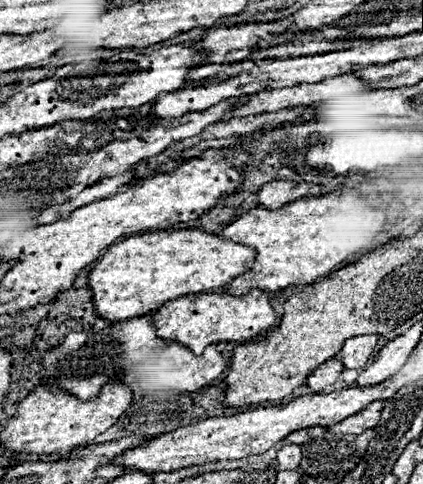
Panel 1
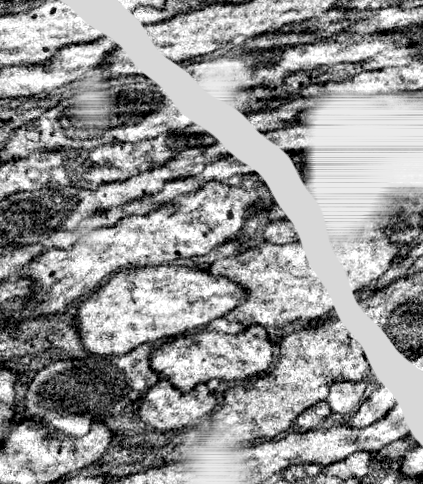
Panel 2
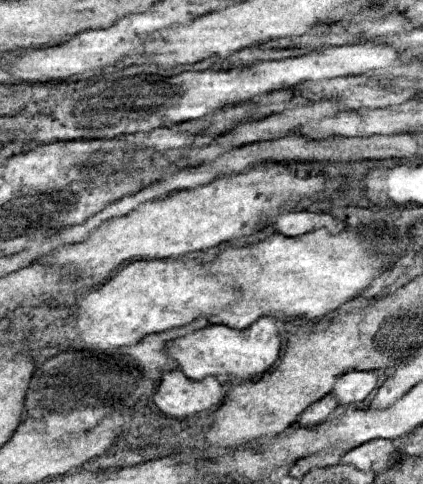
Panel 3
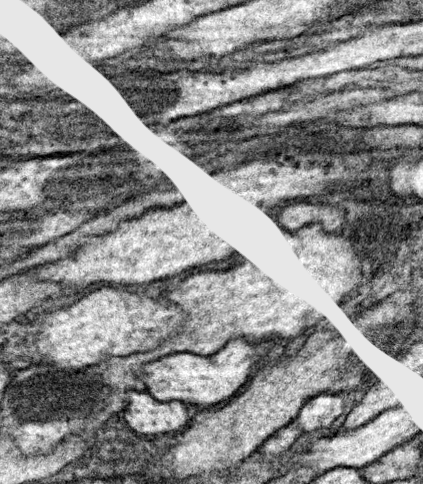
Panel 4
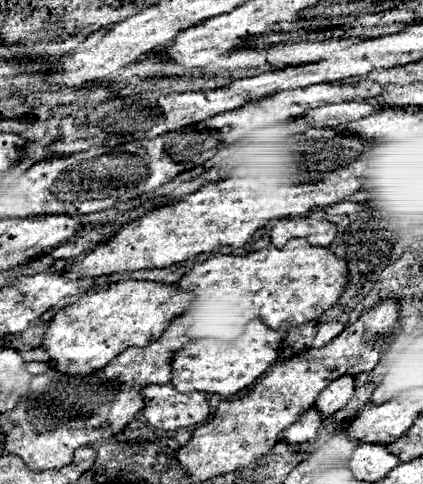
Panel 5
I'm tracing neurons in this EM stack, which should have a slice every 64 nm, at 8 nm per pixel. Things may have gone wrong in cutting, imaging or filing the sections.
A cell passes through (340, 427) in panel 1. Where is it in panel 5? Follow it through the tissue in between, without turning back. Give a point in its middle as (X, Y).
(371, 463)

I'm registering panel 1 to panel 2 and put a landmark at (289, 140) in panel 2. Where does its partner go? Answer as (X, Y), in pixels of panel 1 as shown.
(260, 121)

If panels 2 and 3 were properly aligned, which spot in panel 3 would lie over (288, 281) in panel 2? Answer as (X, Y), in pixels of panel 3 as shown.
(297, 274)

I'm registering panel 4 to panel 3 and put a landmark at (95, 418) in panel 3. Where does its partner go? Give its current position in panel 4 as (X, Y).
(70, 428)

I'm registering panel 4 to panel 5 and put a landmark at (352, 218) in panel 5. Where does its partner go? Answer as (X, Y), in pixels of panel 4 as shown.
(368, 206)

